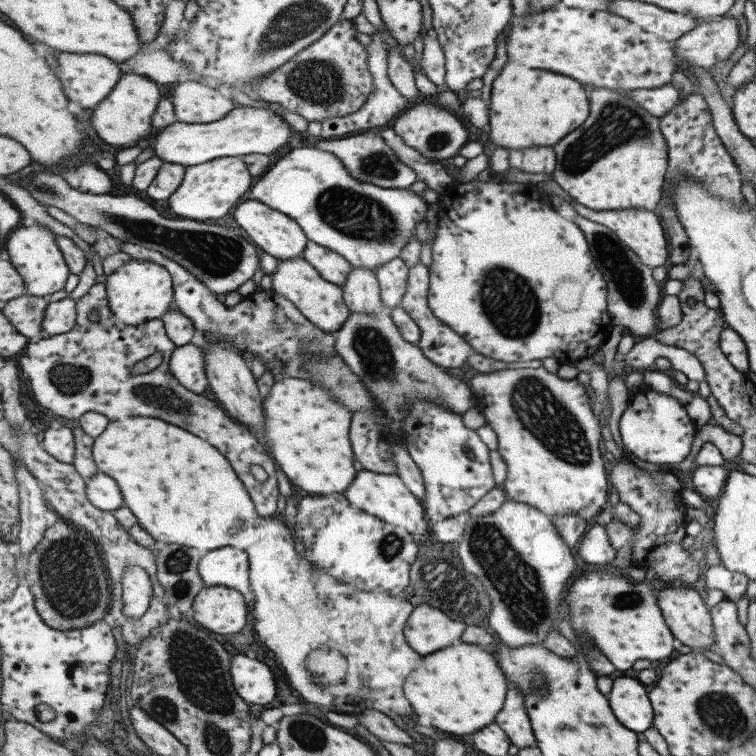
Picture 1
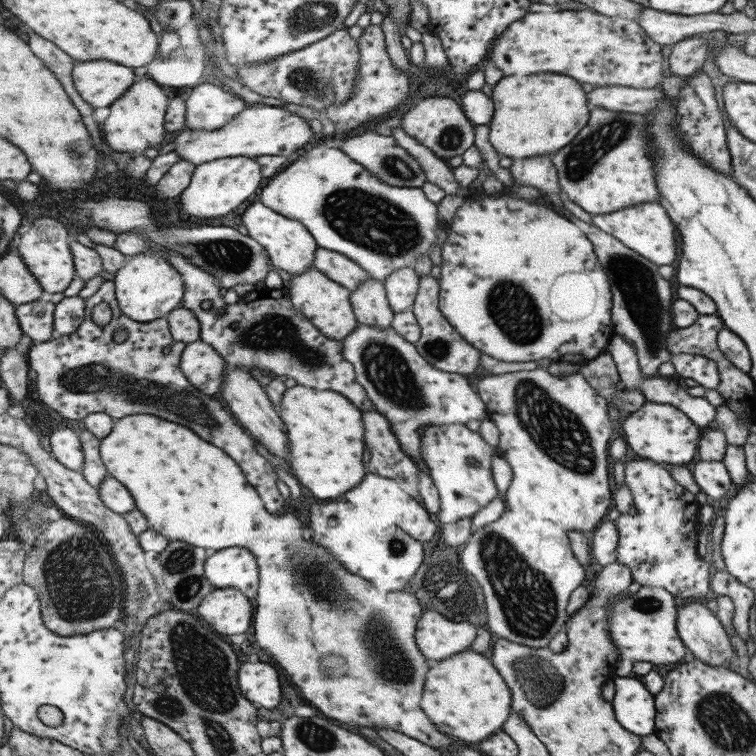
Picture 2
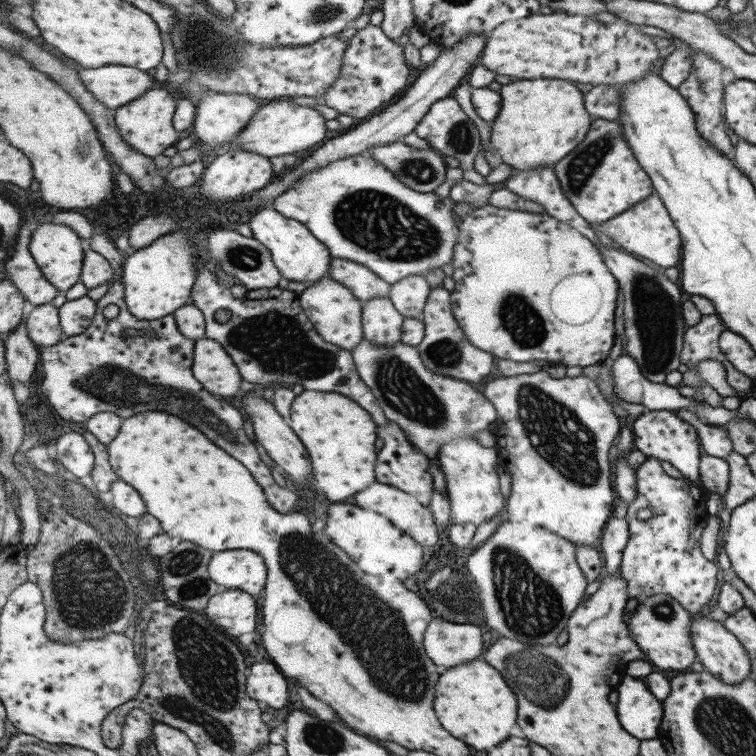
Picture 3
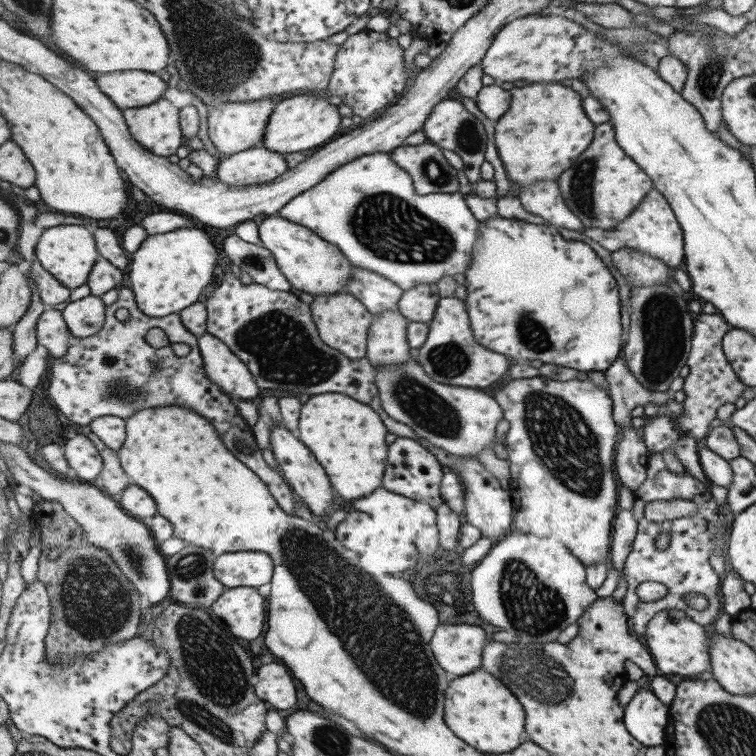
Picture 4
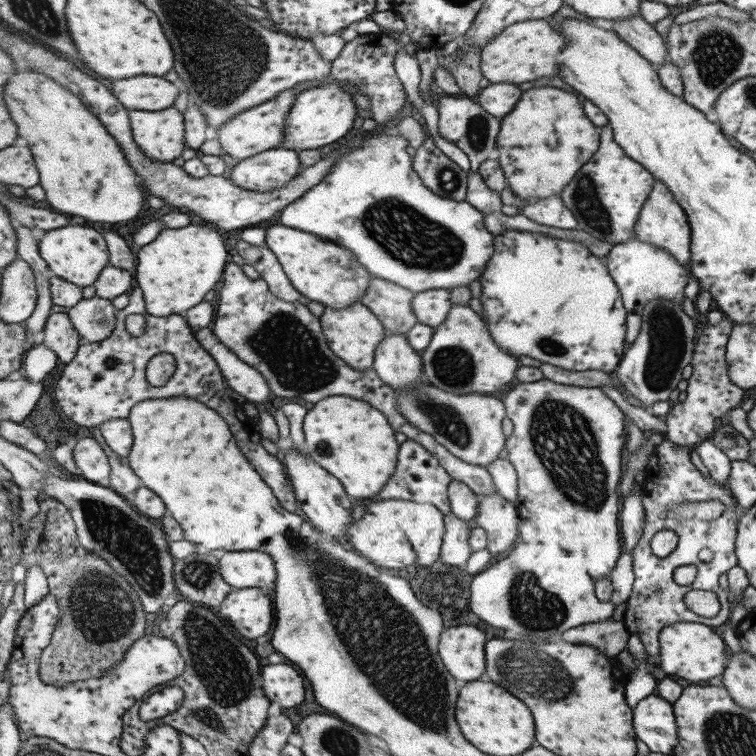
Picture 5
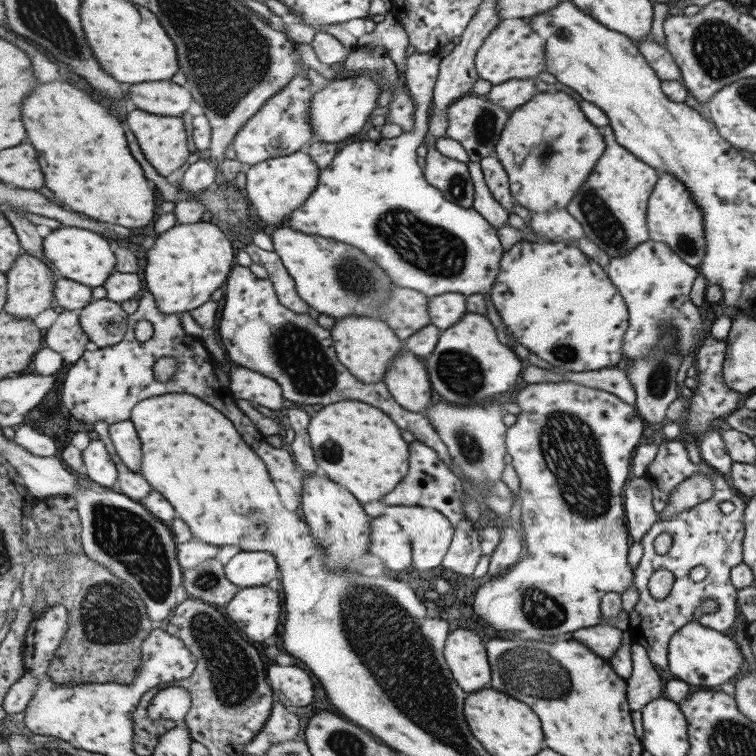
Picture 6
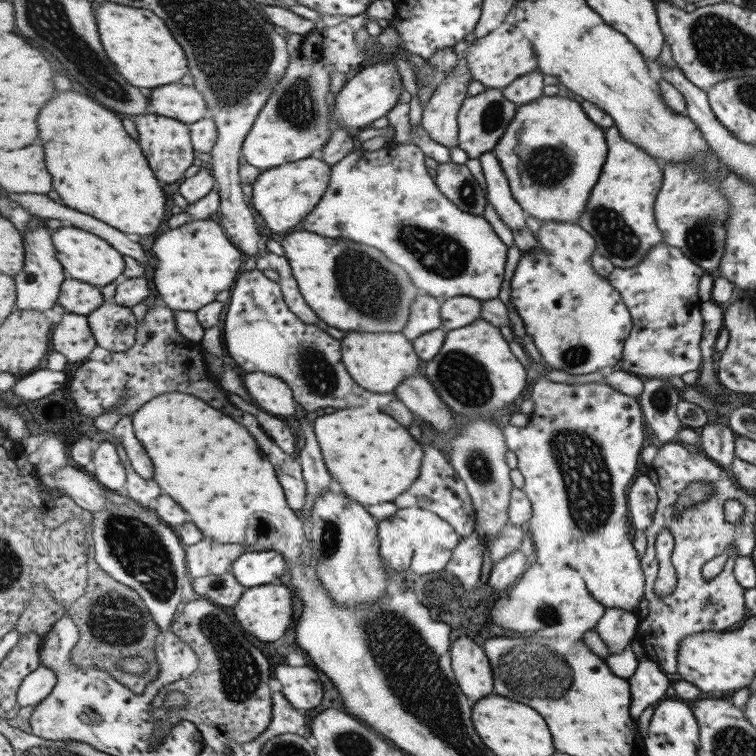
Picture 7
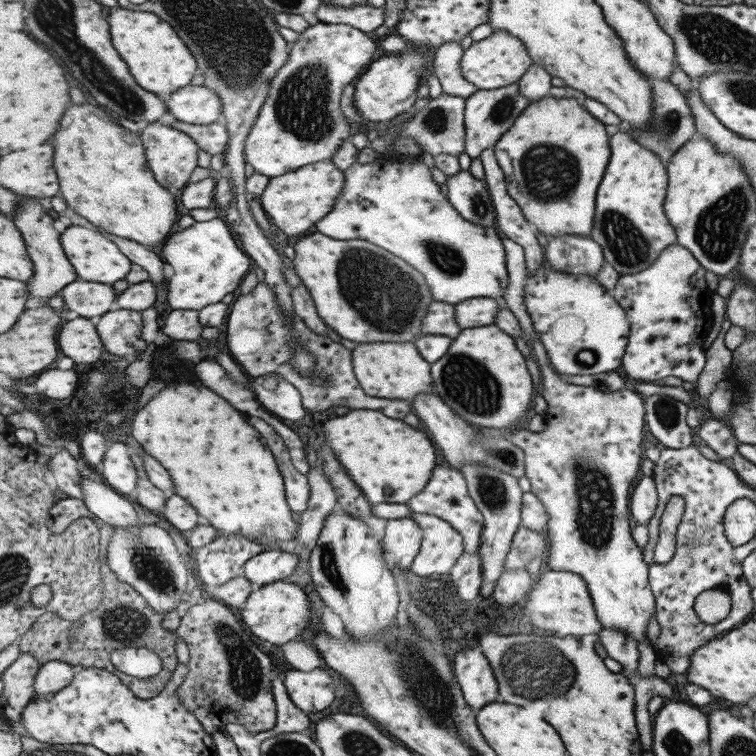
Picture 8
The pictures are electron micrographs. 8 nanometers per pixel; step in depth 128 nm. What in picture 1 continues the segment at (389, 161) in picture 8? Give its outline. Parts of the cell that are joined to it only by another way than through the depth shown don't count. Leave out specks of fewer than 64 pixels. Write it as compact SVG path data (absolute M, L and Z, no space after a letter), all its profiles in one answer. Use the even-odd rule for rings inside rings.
M293 148L287 152L256 180L248 197L268 204L279 212L287 213L287 216L299 222L310 241L338 252L351 261L353 267L375 272L382 264L400 257L403 247L415 237L419 222L426 222L425 214L429 205L408 188L385 188L357 180L350 175L339 157L319 148Z

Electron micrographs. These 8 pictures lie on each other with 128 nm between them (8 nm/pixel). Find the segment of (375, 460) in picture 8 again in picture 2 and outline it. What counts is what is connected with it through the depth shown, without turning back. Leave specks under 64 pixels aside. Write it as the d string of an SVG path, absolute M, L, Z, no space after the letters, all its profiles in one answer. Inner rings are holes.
M306 386L289 388L277 406L289 434L289 462L293 474L317 496L339 498L359 486L369 473L365 470L363 414L358 405L334 390L317 390Z

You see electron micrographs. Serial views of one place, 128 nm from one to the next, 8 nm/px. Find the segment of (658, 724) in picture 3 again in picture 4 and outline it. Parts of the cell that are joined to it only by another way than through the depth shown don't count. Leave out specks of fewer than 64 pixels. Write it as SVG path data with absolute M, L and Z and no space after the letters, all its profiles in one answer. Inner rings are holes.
M641 687L627 704L627 730L646 747L666 744L670 706L665 705L650 688Z

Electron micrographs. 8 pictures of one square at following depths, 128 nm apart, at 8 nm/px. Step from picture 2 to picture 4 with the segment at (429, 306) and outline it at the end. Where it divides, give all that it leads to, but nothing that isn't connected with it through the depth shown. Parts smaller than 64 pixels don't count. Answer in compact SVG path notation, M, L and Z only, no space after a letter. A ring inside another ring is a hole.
M454 296L440 298L435 316L430 322L427 342L418 350L418 362L430 377L446 385L489 388L508 374L509 366L514 361L485 348L475 338L464 300Z

